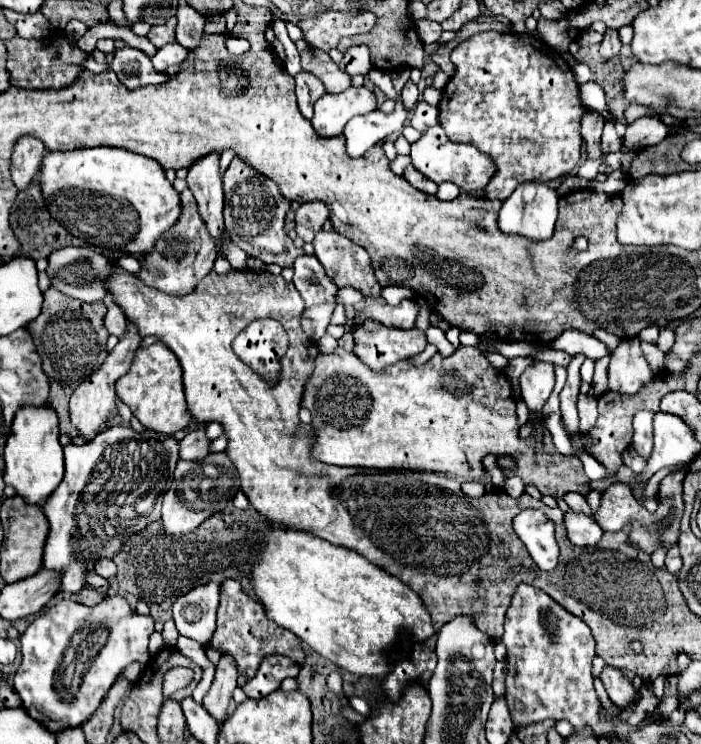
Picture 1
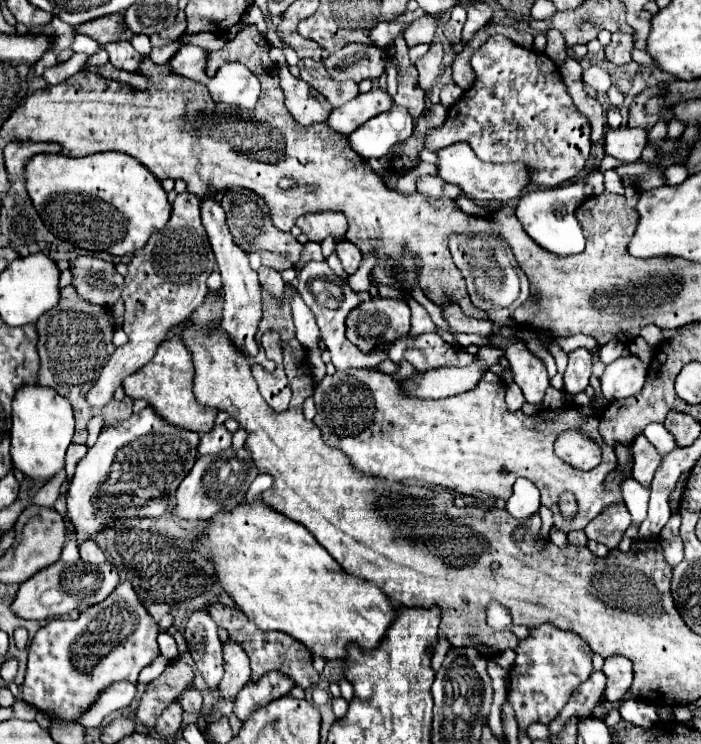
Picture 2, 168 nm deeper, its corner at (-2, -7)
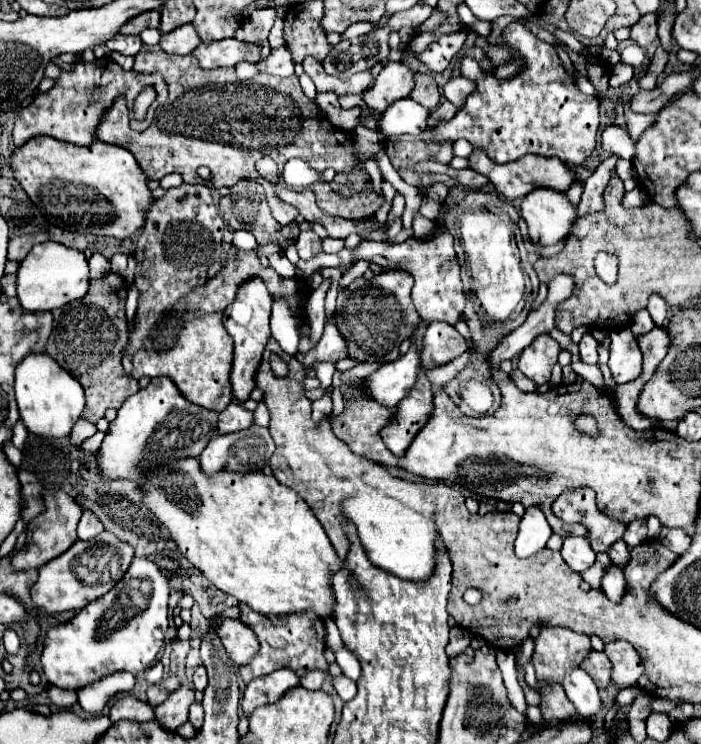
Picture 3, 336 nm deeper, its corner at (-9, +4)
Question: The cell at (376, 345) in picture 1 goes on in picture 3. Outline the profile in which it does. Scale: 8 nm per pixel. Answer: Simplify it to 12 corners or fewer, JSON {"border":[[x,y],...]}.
{"border":[[429,323],[421,357],[443,365],[469,343],[447,323]]}

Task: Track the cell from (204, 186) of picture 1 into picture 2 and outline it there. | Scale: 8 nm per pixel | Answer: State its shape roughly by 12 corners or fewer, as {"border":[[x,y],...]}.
{"border":[[202,200],[224,290],[222,328],[256,356],[262,290],[224,210]]}

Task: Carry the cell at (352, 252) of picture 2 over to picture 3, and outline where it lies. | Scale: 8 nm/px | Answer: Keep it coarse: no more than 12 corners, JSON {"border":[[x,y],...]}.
{"border":[[447,231],[403,243],[363,239],[337,255],[321,252],[295,267],[367,259],[409,271],[423,321],[455,325],[467,295]]}

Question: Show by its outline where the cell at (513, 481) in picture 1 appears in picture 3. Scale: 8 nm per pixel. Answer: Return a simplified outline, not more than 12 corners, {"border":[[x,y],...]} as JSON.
{"border":[[537,505],[525,509],[517,557],[545,547],[553,529]]}

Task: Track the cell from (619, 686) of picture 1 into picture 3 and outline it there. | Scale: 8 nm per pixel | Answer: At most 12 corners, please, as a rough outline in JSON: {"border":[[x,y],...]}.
{"border":[[627,641],[605,645],[613,663],[611,679],[633,687],[643,661]]}

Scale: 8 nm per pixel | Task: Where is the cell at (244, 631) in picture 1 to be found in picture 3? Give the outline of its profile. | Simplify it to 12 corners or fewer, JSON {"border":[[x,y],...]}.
{"border":[[241,607],[261,649],[245,683],[283,667],[303,677],[329,665],[315,613],[263,617]]}

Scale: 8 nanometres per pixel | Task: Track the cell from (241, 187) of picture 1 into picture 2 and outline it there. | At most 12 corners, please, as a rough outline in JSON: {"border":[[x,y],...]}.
{"border":[[234,188],[224,194],[232,236],[248,250],[300,256],[302,244],[272,226],[266,202]]}

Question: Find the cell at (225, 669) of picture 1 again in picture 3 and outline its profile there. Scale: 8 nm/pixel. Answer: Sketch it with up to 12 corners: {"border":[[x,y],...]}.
{"border":[[223,619],[217,635],[237,667],[259,651],[255,633],[239,619]]}

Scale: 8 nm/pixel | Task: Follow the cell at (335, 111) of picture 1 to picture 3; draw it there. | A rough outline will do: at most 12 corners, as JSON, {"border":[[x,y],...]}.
{"border":[[389,61],[363,105],[383,113],[411,93],[411,69]]}

